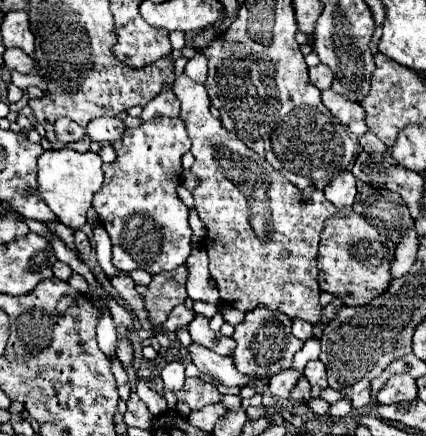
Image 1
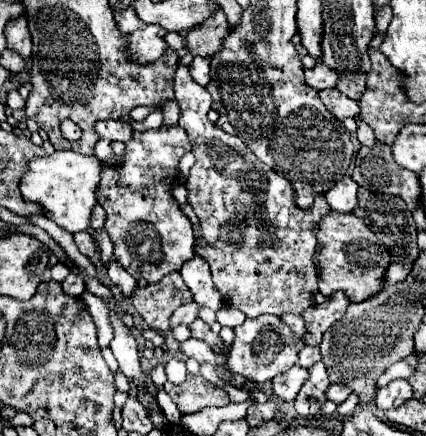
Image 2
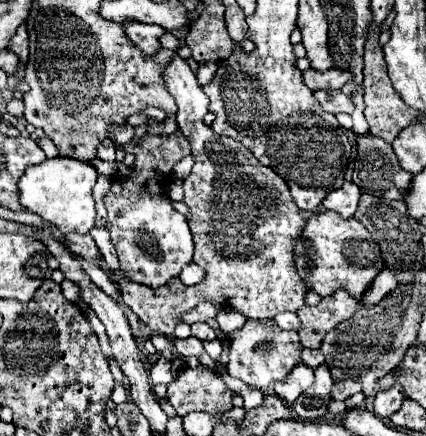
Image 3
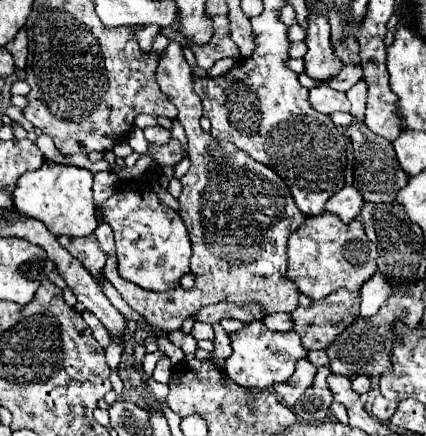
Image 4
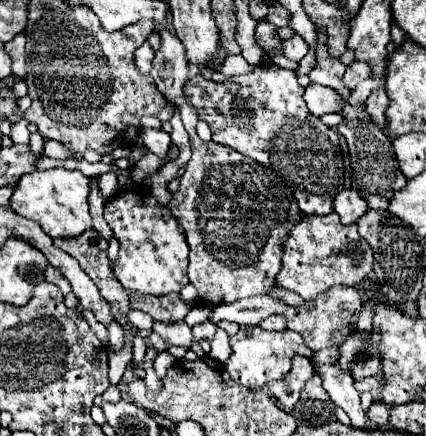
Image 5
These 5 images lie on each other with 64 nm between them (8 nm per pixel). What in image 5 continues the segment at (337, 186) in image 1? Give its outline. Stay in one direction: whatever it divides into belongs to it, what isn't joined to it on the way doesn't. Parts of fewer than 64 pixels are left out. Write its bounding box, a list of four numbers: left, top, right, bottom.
[334,190,368,224]

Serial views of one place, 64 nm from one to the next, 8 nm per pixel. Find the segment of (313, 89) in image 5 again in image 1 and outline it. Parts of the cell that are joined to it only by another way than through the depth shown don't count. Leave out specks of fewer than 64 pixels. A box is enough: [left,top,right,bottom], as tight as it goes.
[322,88,364,124]

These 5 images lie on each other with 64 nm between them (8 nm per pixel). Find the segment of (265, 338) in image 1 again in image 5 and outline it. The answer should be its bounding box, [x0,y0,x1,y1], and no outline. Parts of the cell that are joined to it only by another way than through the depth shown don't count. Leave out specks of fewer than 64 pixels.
[226,326,312,390]

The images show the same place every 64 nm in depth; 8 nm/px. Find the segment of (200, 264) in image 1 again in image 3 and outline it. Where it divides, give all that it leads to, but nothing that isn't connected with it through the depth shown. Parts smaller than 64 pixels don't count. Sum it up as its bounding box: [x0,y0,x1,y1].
[180,264,204,286]

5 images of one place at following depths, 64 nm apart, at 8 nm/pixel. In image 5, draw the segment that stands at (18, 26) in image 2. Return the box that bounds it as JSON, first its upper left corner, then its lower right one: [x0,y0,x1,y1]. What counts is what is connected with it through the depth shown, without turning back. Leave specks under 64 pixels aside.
[4,34,26,78]

